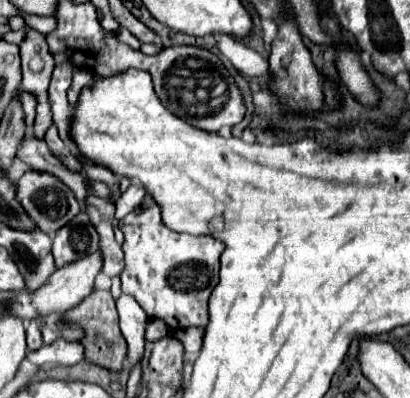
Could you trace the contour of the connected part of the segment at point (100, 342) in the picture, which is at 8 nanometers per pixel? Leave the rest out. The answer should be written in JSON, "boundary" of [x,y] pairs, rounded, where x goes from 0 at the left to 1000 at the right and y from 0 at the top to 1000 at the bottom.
{"boundary":[[[261,729],[227,734],[193,769],[173,774],[173,784],[159,784],[149,794],[154,794],[154,809],[188,814],[193,824],[202,824],[207,844],[202,844],[198,864],[207,874],[207,905],[212,910],[222,910],[232,920],[246,920],[246,925],[261,925],[266,935],[295,935],[300,905],[305,905],[305,889],[310,889],[310,859],[305,859],[305,849],[295,844],[295,829],[290,829],[290,794],[285,794],[280,754]]]}

